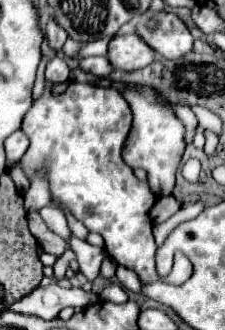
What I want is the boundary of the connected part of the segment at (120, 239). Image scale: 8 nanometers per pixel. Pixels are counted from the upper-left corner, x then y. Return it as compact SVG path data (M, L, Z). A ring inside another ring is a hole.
M77 81L47 83L45 93L41 95L41 99L37 99L37 101L33 103L33 107L27 111L21 129L25 131L25 135L27 135L29 141L31 141L31 145L29 145L29 149L27 149L27 155L23 155L23 159L21 159L27 177L31 177L37 169L47 169L47 177L49 177L49 183L51 183L51 195L57 197L61 203L65 203L67 209L69 209L89 231L99 233L99 235L105 239L105 251L107 251L107 255L109 255L117 265L123 265L123 267L127 267L127 269L133 269L133 271L141 277L141 283L155 281L155 275L157 275L157 273L155 273L155 241L153 241L153 233L151 233L153 221L151 221L151 217L149 217L149 211L151 211L151 207L155 205L157 195L151 191L149 185L143 185L143 183L135 177L133 169L131 169L131 167L123 161L123 157L121 157L123 143L125 143L127 133L129 133L129 129L131 129L131 107L129 107L129 103L123 99L123 95L117 93L117 91L113 91L113 89L103 89L103 87L99 87L99 85L87 85L87 83L77 83Z

